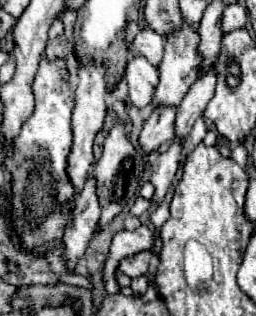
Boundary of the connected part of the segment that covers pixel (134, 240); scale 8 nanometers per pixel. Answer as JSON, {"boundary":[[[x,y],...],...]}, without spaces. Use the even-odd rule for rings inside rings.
{"boundary":[[[139,226],[135,230],[121,230],[115,234],[111,248],[109,248],[109,260],[105,264],[105,274],[103,274],[107,294],[115,294],[121,290],[117,280],[113,278],[113,272],[119,260],[133,256],[137,252],[143,252],[143,250],[151,250],[151,248],[153,248],[153,232],[147,226]]]}

